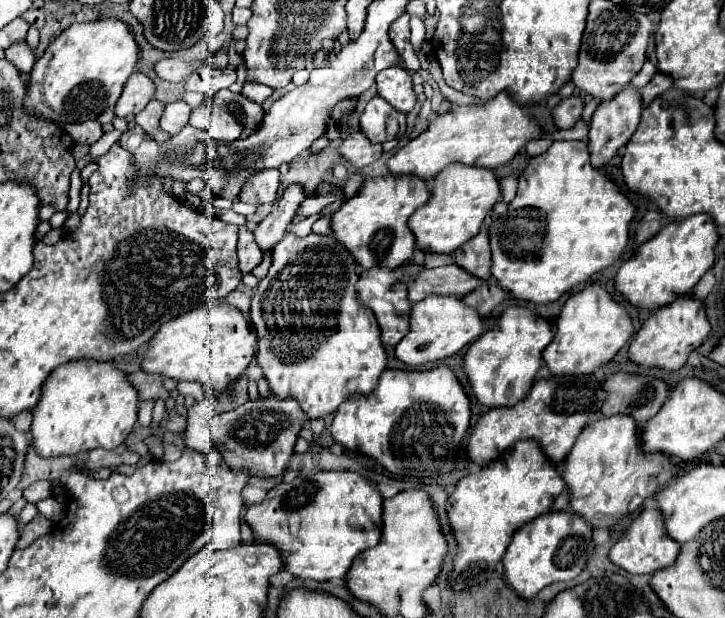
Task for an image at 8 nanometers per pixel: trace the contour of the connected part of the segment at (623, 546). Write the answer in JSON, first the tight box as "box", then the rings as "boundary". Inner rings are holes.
{"box":[610,508,680,574],"boundary":[[[652,508],[652,510],[642,510],[640,516],[626,530],[626,534],[610,548],[610,560],[630,574],[652,574],[660,568],[672,566],[678,552],[680,552],[680,544],[666,536],[660,510]]]}

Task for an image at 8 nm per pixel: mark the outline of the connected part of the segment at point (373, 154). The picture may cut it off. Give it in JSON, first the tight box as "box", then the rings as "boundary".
{"box":[338,132,382,170],"boundary":[[[354,132],[348,138],[344,138],[338,146],[340,156],[350,162],[354,168],[362,170],[364,166],[376,162],[382,156],[382,146],[372,144],[362,132]]]}

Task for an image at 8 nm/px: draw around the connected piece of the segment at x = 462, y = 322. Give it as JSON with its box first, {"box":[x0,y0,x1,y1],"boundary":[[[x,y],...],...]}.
{"box":[396,296,484,366],"boundary":[[[428,296],[410,308],[410,330],[406,338],[396,344],[396,358],[406,366],[422,366],[428,362],[438,362],[458,354],[462,348],[472,344],[484,332],[484,322],[476,310],[468,308],[456,296]]]}

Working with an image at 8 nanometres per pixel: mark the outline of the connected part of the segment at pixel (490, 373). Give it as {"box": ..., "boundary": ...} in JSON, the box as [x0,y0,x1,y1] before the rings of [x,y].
{"box":[464,306,554,408],"boundary":[[[522,306],[508,308],[502,316],[502,326],[486,330],[464,354],[464,372],[476,400],[488,408],[518,404],[530,392],[534,376],[542,366],[542,350],[552,338],[554,332],[546,320]]]}

